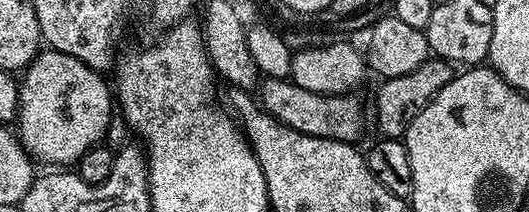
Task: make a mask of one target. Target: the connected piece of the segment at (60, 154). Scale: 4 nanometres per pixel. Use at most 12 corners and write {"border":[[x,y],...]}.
{"border":[[43,49],[20,78],[16,137],[39,163],[77,164],[105,139],[99,71]]}

